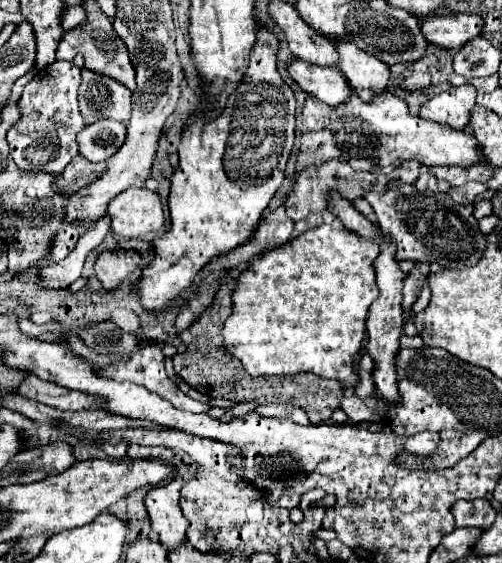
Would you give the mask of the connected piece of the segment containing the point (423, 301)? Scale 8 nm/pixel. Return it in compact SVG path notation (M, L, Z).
M425 284L423 285L423 289L422 292L420 293L420 296L412 305L413 312L417 314L423 311L429 304L430 298L431 298L431 291L429 289L428 284Z

